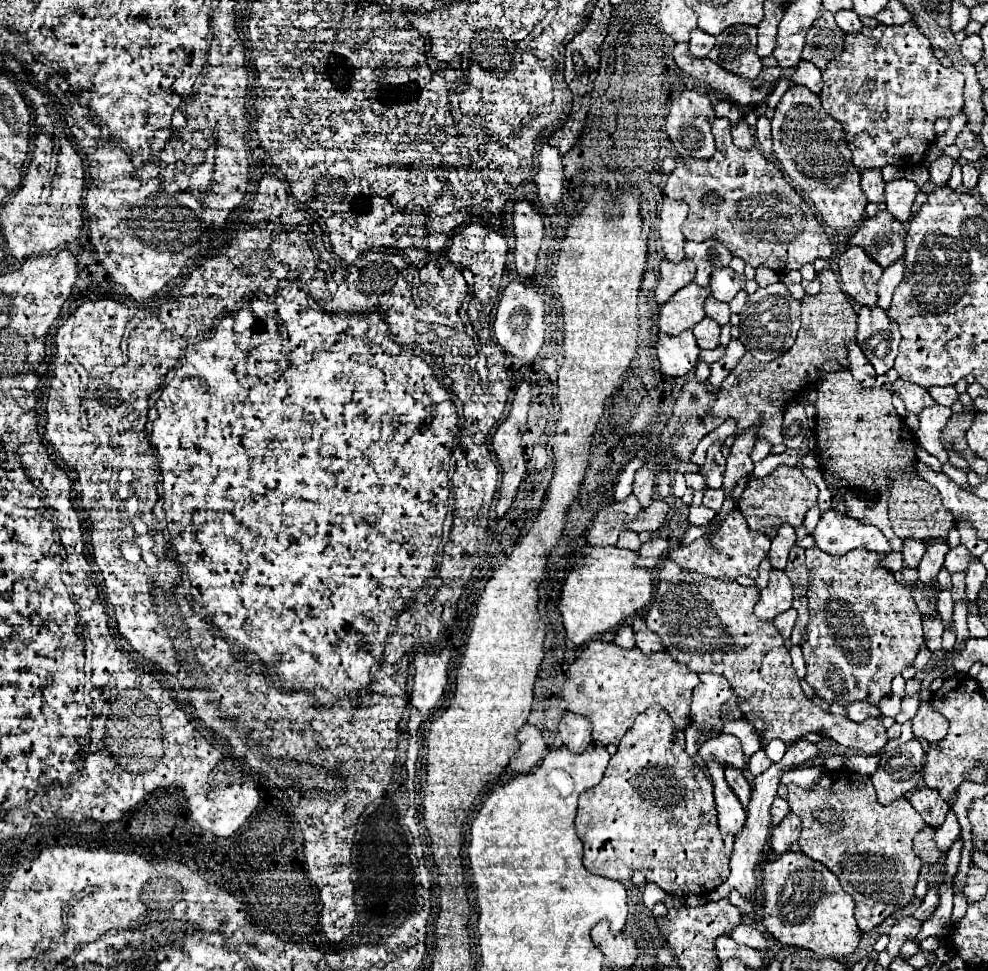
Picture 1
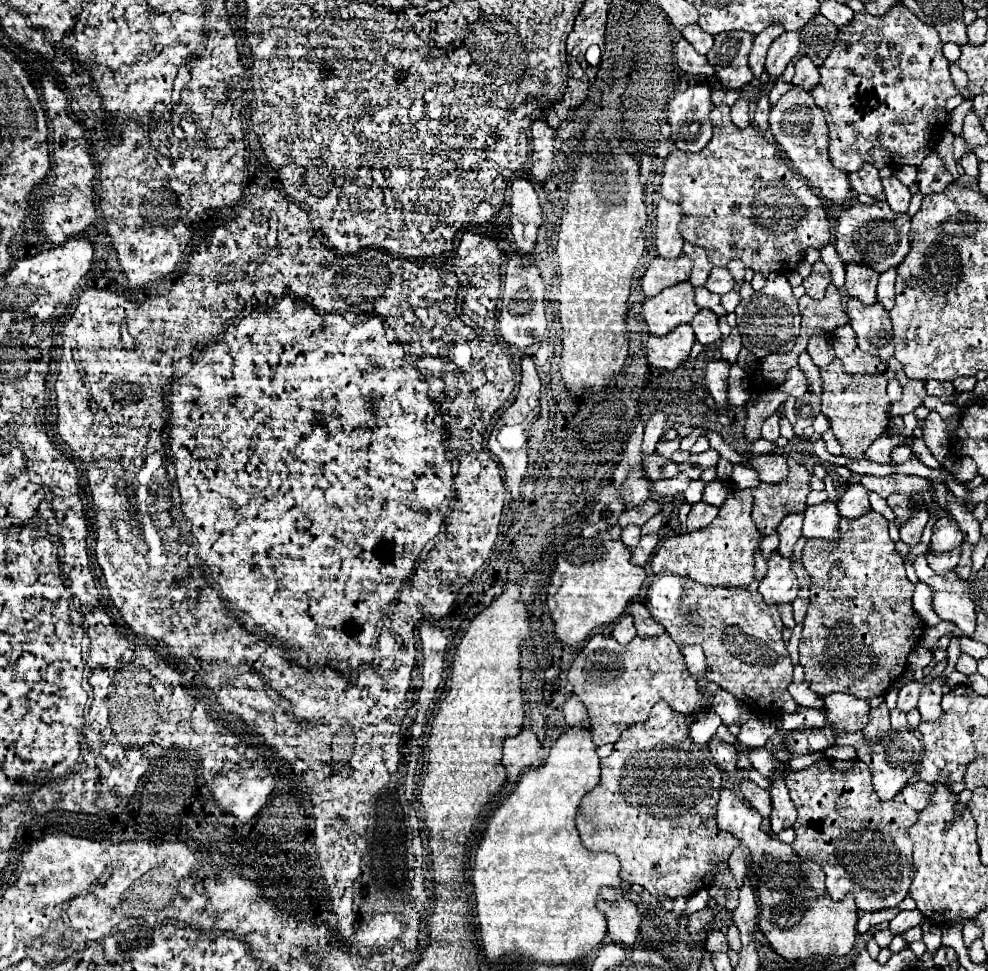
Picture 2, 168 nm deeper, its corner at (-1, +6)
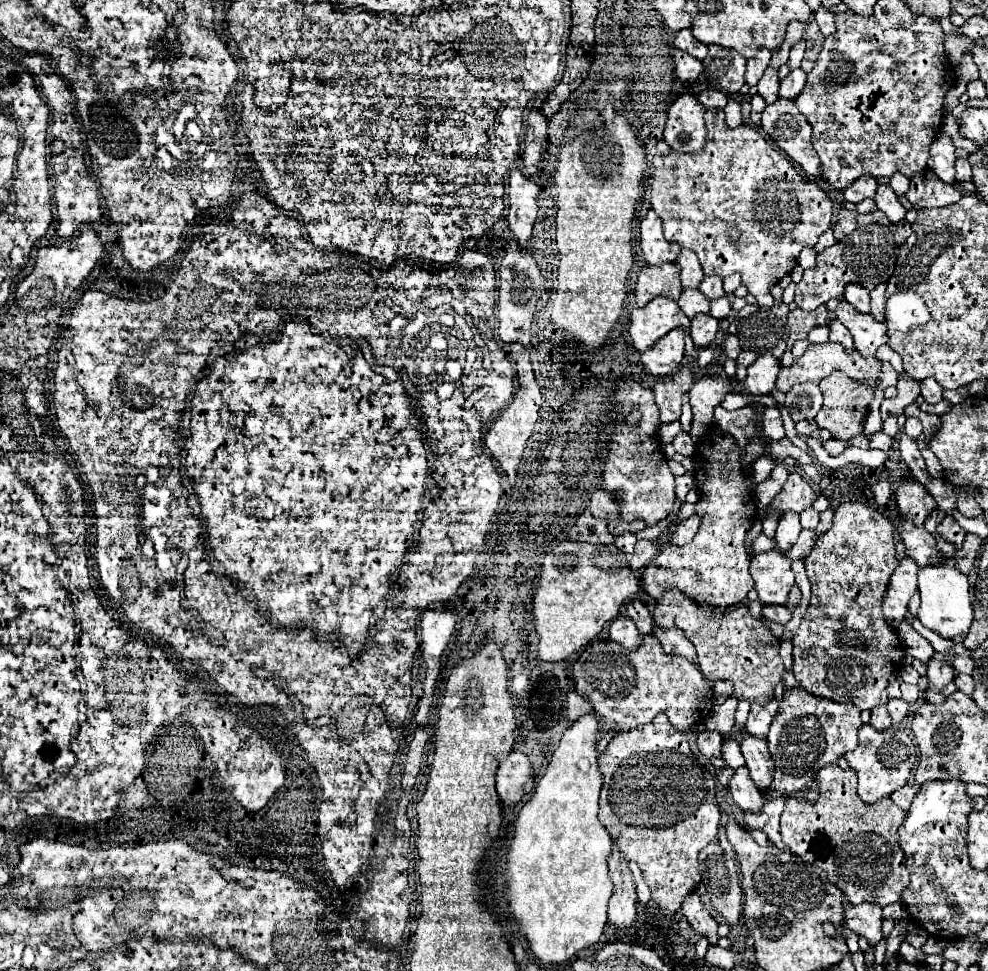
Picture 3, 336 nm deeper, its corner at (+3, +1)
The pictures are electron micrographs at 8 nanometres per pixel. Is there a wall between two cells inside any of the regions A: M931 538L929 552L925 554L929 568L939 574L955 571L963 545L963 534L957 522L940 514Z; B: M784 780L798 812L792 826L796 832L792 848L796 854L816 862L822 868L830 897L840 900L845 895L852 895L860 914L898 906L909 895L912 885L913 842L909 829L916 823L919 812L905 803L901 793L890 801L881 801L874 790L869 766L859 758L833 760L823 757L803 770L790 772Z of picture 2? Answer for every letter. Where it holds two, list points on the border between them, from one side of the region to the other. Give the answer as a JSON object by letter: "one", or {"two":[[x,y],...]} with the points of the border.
{"A":{"two":[[960,545],[941,552],[929,552]]},"B":"one"}

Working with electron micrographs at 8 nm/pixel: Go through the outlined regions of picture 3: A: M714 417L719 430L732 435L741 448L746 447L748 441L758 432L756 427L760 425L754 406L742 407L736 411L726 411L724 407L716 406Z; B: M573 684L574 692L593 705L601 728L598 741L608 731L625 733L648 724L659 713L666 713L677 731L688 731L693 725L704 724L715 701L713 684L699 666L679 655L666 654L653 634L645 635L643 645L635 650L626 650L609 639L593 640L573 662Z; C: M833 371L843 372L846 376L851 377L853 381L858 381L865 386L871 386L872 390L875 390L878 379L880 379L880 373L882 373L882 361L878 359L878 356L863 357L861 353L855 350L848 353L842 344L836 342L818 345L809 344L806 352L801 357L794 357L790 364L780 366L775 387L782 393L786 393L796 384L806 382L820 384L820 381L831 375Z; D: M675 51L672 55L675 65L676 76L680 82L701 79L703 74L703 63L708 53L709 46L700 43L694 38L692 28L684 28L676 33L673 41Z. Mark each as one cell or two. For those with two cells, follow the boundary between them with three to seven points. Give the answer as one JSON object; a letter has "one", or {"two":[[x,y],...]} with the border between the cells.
{"A":"one","B":"one","C":"one","D":{"two":[[675,48],[680,48],[700,60]]}}

